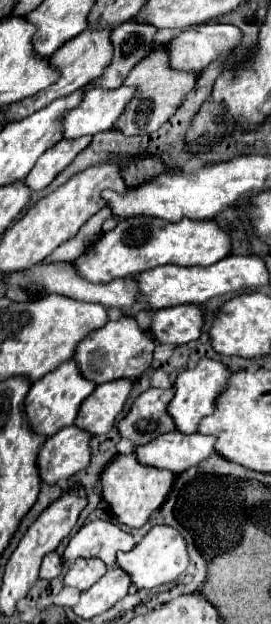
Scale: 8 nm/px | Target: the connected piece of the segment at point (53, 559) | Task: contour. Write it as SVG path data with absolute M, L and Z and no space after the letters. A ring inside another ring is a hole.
M51 552L51 554L47 554L47 558L43 558L39 578L53 580L53 578L57 578L61 574L61 570L63 570L63 562L61 562L59 554L57 552Z

